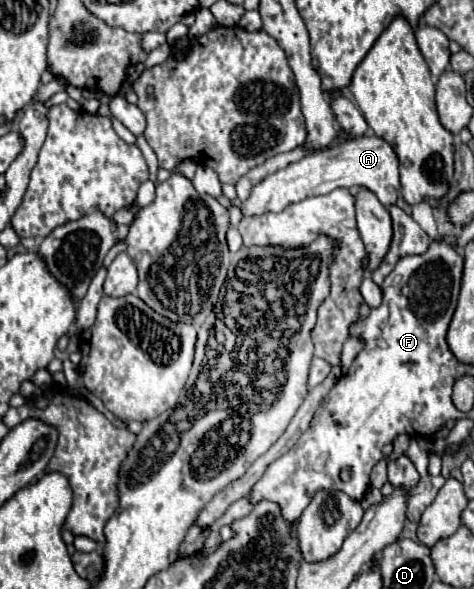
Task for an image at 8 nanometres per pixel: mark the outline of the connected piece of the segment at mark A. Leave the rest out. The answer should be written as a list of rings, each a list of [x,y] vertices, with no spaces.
[[[362,135],[362,137],[350,137],[336,145],[330,145],[328,149],[314,151],[306,157],[302,157],[296,163],[290,163],[286,169],[280,169],[278,173],[266,177],[260,185],[254,187],[254,193],[244,201],[242,213],[244,215],[258,215],[264,211],[282,211],[286,205],[294,201],[302,201],[312,195],[330,193],[338,187],[344,189],[356,189],[366,187],[374,191],[384,207],[390,207],[396,203],[400,193],[400,171],[398,171],[398,155],[394,147],[376,135]]]

